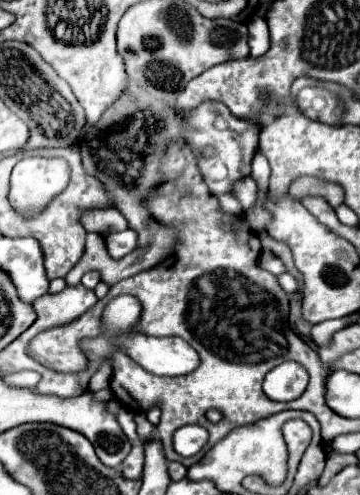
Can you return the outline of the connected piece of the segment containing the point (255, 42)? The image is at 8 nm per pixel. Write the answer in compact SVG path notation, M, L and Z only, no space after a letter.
M255 15L249 21L249 47L251 47L251 57L261 57L269 49L267 21L259 15Z

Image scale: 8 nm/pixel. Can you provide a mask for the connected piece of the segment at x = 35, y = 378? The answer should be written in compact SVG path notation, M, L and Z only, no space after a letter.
M19 371L7 375L5 379L9 379L9 383L17 383L17 387L37 387L41 375L37 371Z

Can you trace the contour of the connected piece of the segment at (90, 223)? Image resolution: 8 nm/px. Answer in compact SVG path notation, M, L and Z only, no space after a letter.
M113 207L109 211L89 211L85 215L85 229L95 229L99 235L117 233L127 229L127 219Z

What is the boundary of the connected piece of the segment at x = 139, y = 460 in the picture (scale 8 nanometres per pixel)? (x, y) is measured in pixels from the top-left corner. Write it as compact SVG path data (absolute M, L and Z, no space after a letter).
M135 445L119 469L127 479L141 479L141 475L143 475L143 447Z

